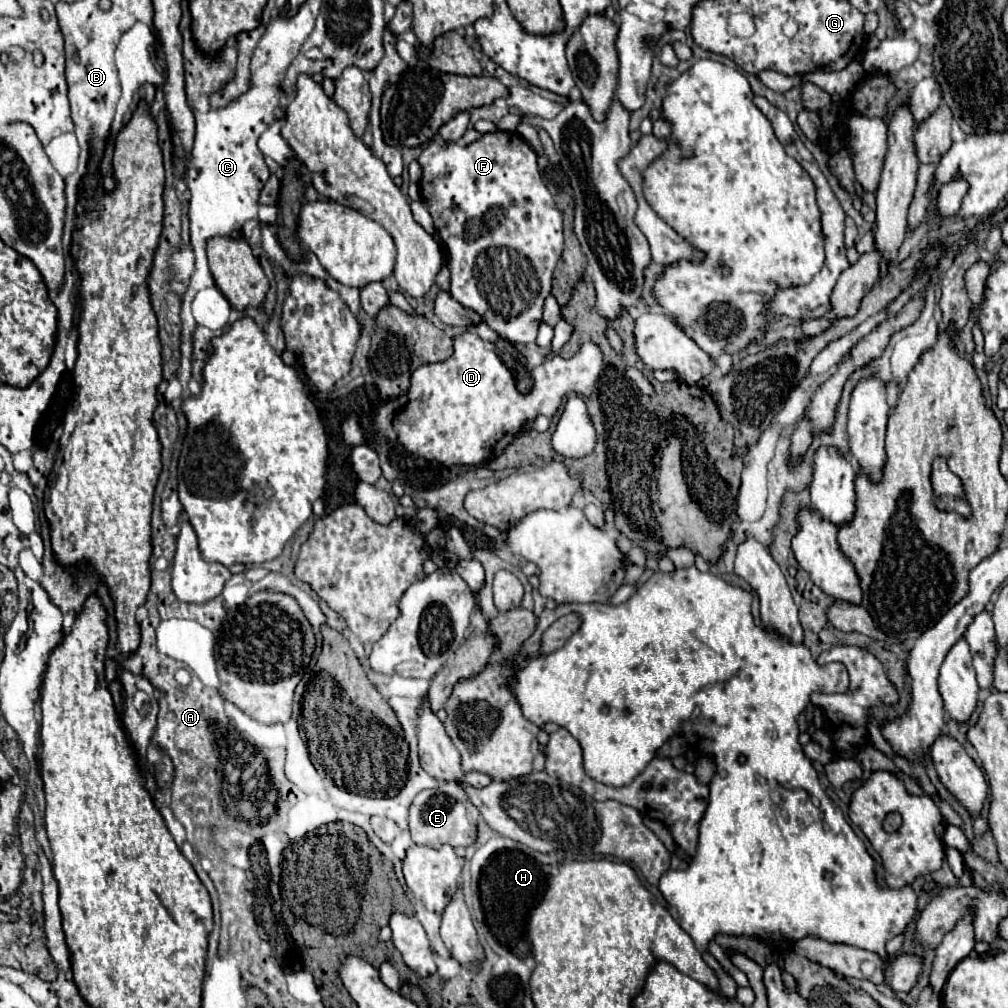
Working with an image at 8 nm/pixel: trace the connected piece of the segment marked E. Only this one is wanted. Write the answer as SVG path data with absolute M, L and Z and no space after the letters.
M441 782L431 790L423 790L415 796L409 808L409 830L413 842L431 848L439 848L441 844L451 844L453 848L471 846L477 838L477 820L479 810L471 802L465 802L465 792L457 782Z

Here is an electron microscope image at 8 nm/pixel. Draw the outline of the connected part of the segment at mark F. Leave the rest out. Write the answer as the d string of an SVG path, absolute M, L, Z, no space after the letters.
M495 130L495 132L483 134L479 140L475 140L469 146L457 146L457 144L447 144L445 146L445 144L439 144L439 142L431 142L427 148L423 148L423 154L419 156L419 164L423 168L423 178L421 178L421 184L419 184L421 186L421 200L425 202L431 218L433 218L437 236L441 238L441 242L447 248L447 266L449 266L449 272L451 272L451 284L449 284L451 296L461 306L477 312L489 328L493 328L501 338L509 340L511 344L535 342L537 328L541 324L543 302L545 302L545 298L549 296L549 290L551 290L551 274L553 274L553 268L555 268L555 264L561 256L561 250L563 250L563 226L561 226L563 218L561 218L561 212L557 210L557 206L553 202L553 196L549 194L547 186L541 180L541 174L537 170L537 154L517 132Z

